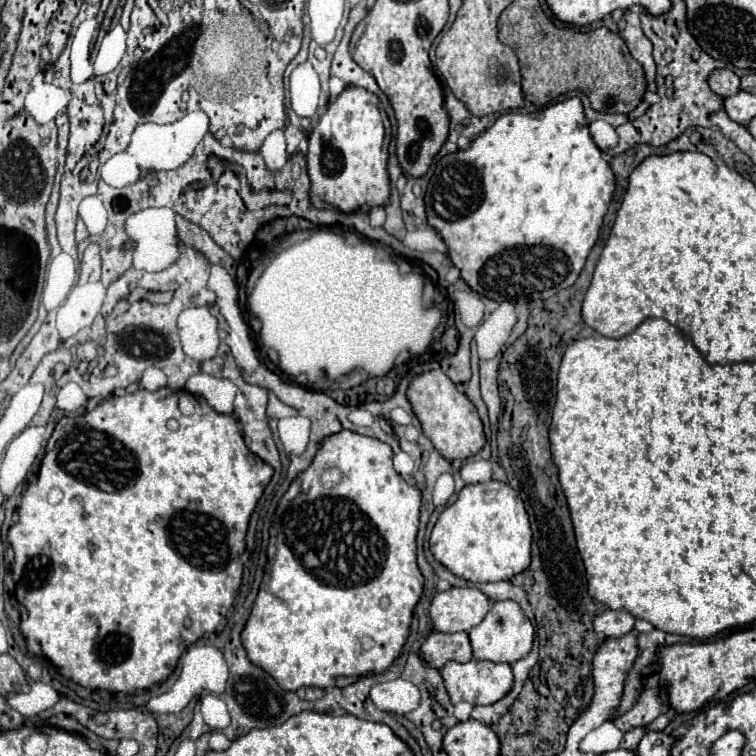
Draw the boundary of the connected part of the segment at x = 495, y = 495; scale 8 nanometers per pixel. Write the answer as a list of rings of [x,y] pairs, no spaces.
[[[498,480],[468,484],[458,492],[458,500],[444,508],[432,536],[430,552],[454,576],[468,582],[510,580],[530,566],[532,528],[528,512],[518,492]]]

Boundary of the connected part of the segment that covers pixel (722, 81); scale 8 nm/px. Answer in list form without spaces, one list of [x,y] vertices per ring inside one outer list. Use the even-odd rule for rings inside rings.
[[[716,70],[712,72],[708,82],[710,88],[722,98],[730,98],[732,94],[740,92],[740,78],[732,70]]]

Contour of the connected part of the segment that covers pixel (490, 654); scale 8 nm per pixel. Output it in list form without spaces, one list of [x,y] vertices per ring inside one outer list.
[[[504,600],[504,602],[492,602],[492,608],[486,614],[486,618],[478,626],[474,626],[468,632],[468,636],[470,636],[472,652],[474,652],[476,660],[514,664],[520,658],[528,656],[528,652],[532,650],[534,626],[532,626],[530,618],[524,614],[524,610],[516,602]]]

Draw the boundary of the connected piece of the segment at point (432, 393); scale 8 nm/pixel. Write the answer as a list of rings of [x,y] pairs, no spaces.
[[[432,370],[416,376],[408,386],[408,400],[422,424],[422,434],[432,440],[434,448],[448,462],[466,460],[484,448],[486,434],[476,406],[468,402],[466,394],[460,392],[458,386],[442,370]]]

